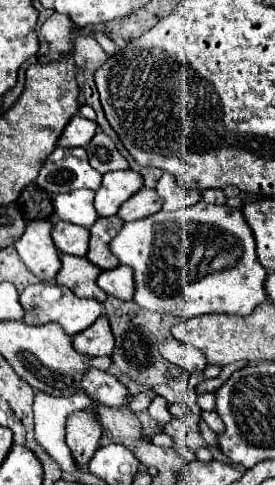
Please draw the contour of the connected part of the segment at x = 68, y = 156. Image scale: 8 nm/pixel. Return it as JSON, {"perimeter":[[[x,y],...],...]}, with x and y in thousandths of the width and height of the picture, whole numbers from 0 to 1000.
{"perimeter":[[[204,303],[167,328],[131,377],[189,402],[298,386],[349,394],[371,381],[371,361],[327,344],[305,303]]]}

